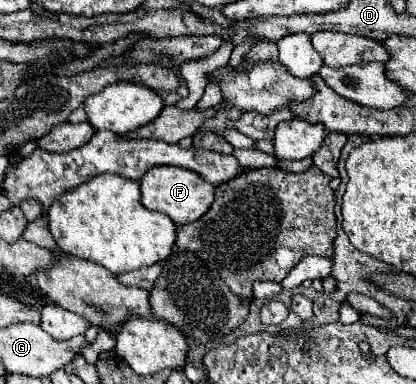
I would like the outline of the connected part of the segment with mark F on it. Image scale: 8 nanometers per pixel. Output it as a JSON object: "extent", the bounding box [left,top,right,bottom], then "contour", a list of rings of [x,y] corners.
{"extent":[139,165,215,225],"contour":[[[171,165],[153,167],[147,171],[147,175],[143,175],[139,185],[141,185],[141,203],[151,211],[171,217],[175,225],[193,223],[195,219],[203,217],[209,211],[211,203],[215,201],[215,185],[203,181],[199,173],[181,167],[171,167]]]}

